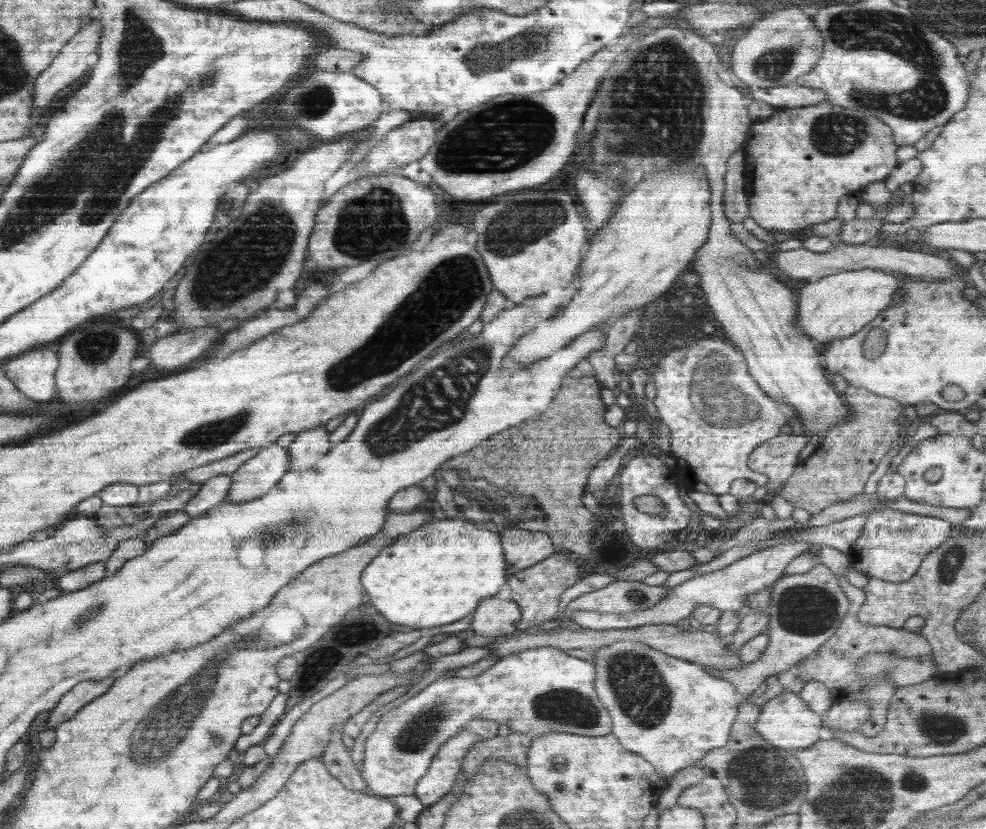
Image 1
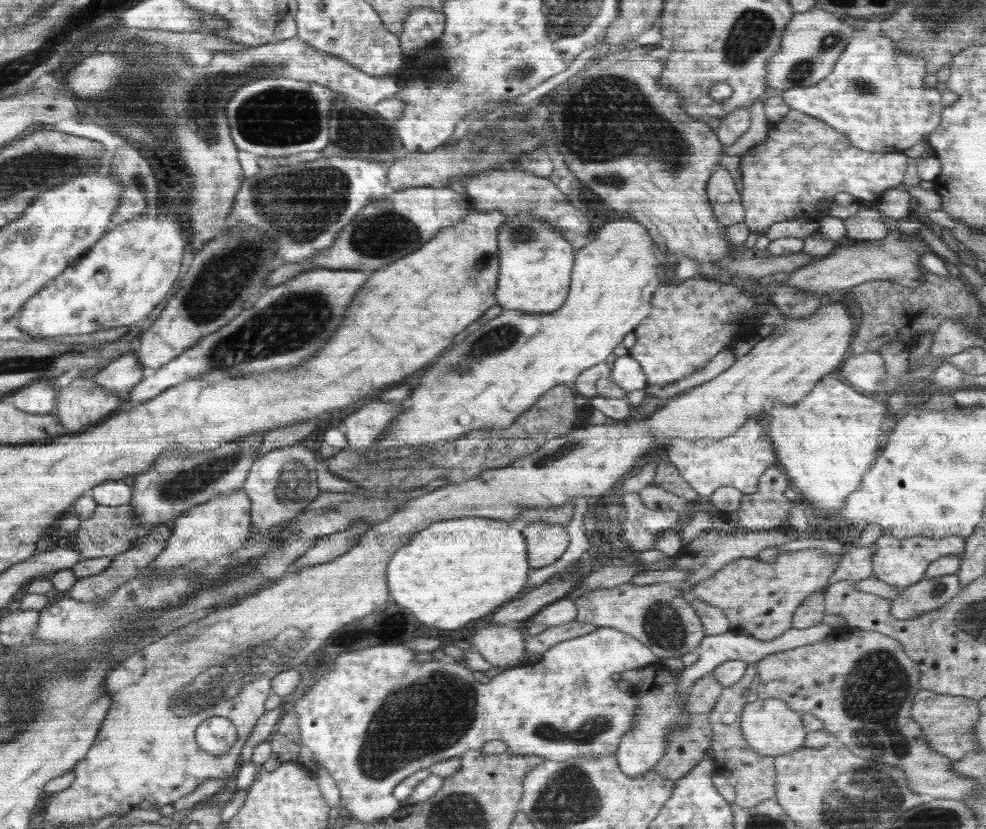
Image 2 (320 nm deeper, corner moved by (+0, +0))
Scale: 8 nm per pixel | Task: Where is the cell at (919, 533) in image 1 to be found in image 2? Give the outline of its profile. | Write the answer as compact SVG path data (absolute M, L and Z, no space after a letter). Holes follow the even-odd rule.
M883 533L877 540L876 553L872 557L874 578L886 584L907 587L916 584L925 576L928 566L948 555L964 555L966 541L958 536L945 536L944 538L928 538L924 536L911 536L910 538L896 538L888 533Z

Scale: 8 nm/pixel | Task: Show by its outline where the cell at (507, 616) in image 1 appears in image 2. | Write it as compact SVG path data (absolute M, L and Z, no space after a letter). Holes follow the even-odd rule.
M520 624L478 626L470 644L484 657L484 660L496 666L496 668L511 668L528 663L525 654L526 635L522 634Z

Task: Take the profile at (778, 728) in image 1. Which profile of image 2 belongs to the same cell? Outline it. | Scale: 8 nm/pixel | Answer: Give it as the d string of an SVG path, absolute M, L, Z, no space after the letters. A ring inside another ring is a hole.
M779 698L757 699L748 703L742 711L741 733L748 746L762 756L782 756L803 747L807 730L802 724L802 714L792 710Z

